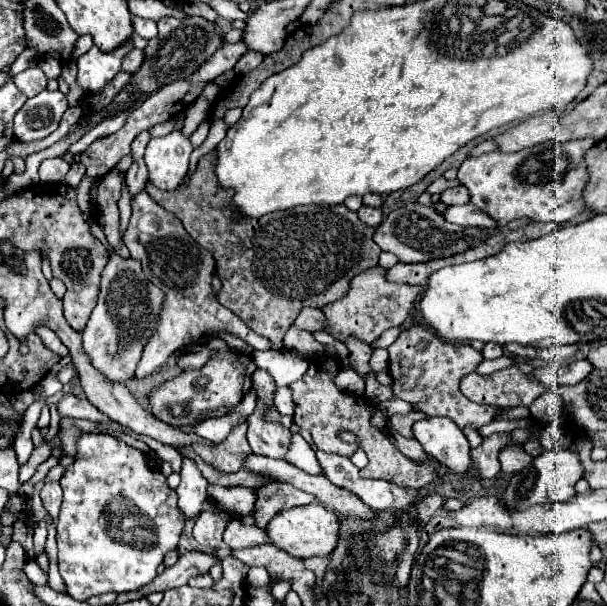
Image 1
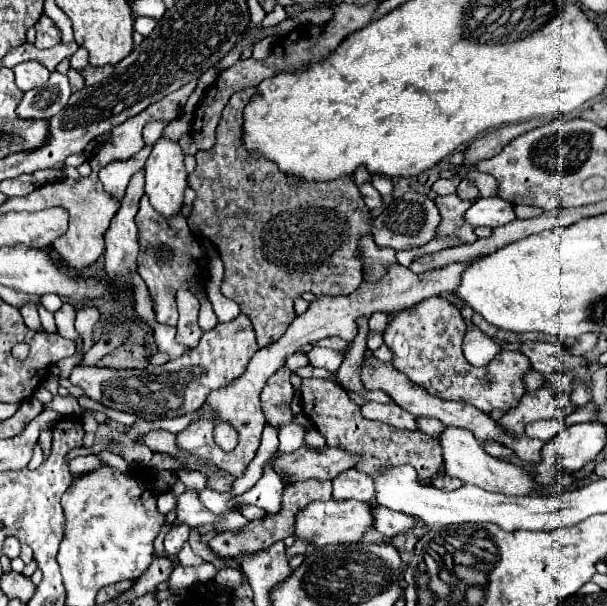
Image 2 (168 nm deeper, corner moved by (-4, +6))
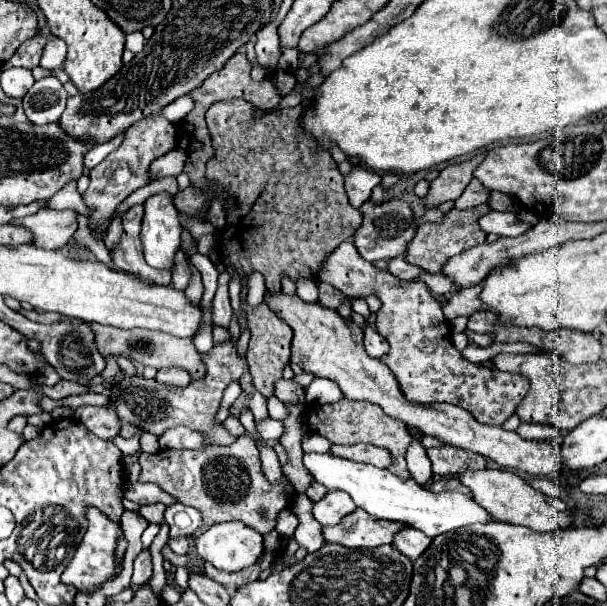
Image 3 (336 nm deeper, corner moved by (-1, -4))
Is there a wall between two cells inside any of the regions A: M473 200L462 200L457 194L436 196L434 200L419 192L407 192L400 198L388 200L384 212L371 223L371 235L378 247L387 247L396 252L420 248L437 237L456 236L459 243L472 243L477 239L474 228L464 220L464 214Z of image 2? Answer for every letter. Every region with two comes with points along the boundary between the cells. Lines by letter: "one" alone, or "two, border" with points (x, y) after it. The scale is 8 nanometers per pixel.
A: two, border (434, 200), (433, 202), (438, 209), (440, 217), (436, 230), (437, 236)

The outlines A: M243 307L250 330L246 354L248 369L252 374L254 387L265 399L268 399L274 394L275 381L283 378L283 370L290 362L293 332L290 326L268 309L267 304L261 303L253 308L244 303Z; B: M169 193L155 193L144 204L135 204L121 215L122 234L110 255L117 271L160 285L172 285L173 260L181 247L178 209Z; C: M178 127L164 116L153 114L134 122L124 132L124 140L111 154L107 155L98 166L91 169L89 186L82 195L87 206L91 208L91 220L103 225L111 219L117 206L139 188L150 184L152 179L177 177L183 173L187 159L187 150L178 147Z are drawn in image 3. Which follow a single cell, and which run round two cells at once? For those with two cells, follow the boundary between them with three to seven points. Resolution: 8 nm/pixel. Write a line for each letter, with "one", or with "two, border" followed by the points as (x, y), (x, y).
A: one
B: two, border (144, 204), (139, 230), (141, 253), (149, 265), (156, 269), (166, 269), (170, 273)
C: two, border (178, 148), (160, 155), (149, 165), (149, 174), (152, 178)

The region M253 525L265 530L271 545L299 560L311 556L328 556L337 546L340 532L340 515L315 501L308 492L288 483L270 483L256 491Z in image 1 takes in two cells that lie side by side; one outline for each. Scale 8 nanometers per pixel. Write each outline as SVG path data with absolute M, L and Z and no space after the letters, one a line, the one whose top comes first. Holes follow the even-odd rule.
M270 483L258 488L256 495L253 525L265 531L269 527L269 522L273 521L282 510L313 504L315 501L314 495L288 483Z
M314 501L313 504L282 510L273 521L269 522L267 533L271 545L304 561L311 556L328 556L333 552L339 539L340 519L339 514Z

